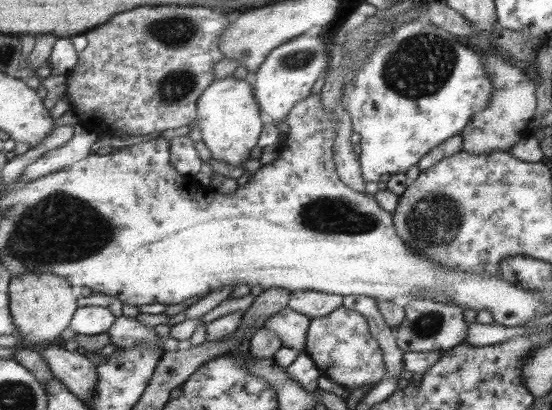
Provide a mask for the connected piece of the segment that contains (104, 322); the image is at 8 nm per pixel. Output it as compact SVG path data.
M79 307L70 329L79 336L93 336L108 333L115 324L116 316L107 307Z

